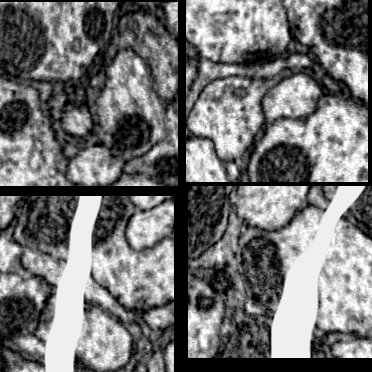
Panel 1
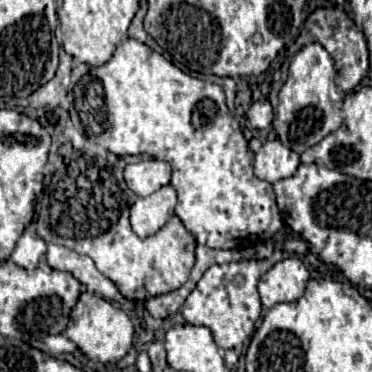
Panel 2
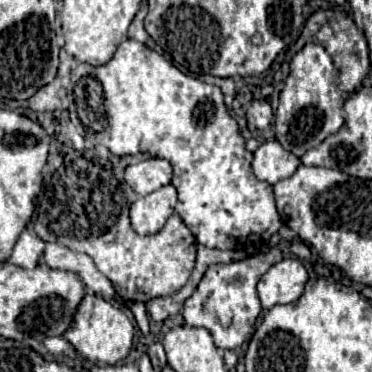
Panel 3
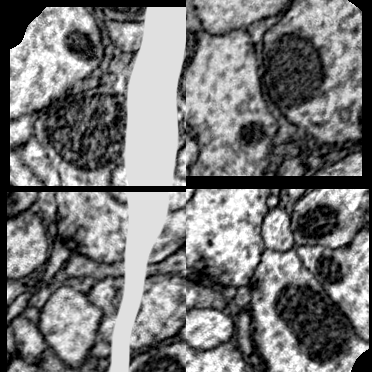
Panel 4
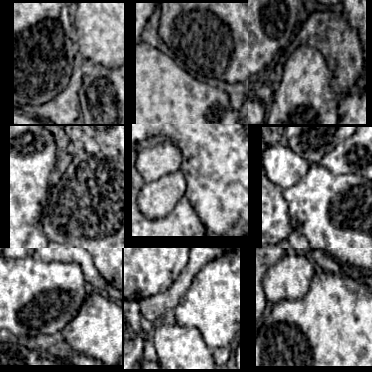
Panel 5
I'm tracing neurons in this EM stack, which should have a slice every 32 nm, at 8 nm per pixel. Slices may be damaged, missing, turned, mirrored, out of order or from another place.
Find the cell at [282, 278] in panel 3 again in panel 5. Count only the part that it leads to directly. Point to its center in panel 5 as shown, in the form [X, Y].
[292, 277]

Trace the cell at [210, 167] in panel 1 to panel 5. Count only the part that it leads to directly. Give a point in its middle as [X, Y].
[183, 352]

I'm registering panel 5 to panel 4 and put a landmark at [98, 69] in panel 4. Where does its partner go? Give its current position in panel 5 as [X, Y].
[59, 148]

